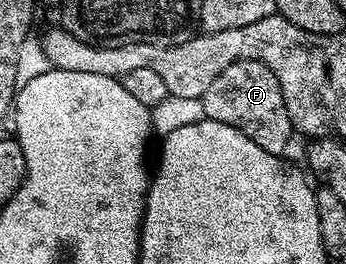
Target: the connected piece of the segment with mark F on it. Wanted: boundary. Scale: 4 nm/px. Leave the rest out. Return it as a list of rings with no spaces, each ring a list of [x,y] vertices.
[[[241,59],[228,65],[228,69],[208,85],[201,101],[207,119],[238,127],[273,155],[281,156],[290,143],[290,135],[295,134],[280,81],[276,79],[276,73],[259,59]]]

